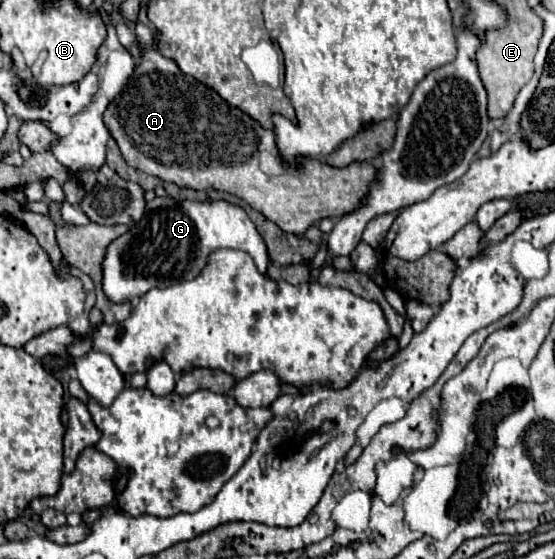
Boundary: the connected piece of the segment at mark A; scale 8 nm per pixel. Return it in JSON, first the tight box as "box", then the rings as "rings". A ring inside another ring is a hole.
{"box":[104,24,378,236],"rings":[[[136,24],[136,36],[144,50],[142,62],[136,66],[120,96],[104,112],[104,122],[110,134],[114,136],[116,144],[120,146],[124,160],[132,168],[158,176],[164,182],[172,182],[180,188],[214,188],[218,192],[230,192],[240,200],[246,200],[254,210],[262,212],[272,222],[276,222],[284,232],[298,236],[304,234],[318,220],[350,214],[352,210],[358,210],[364,204],[370,190],[370,182],[378,180],[378,168],[374,164],[354,162],[344,168],[334,168],[322,162],[320,158],[312,158],[302,160],[302,170],[286,166],[276,150],[272,130],[262,128],[254,118],[230,106],[212,88],[204,86],[192,76],[182,74],[174,60],[164,58],[152,46],[152,32],[148,26]]]}

